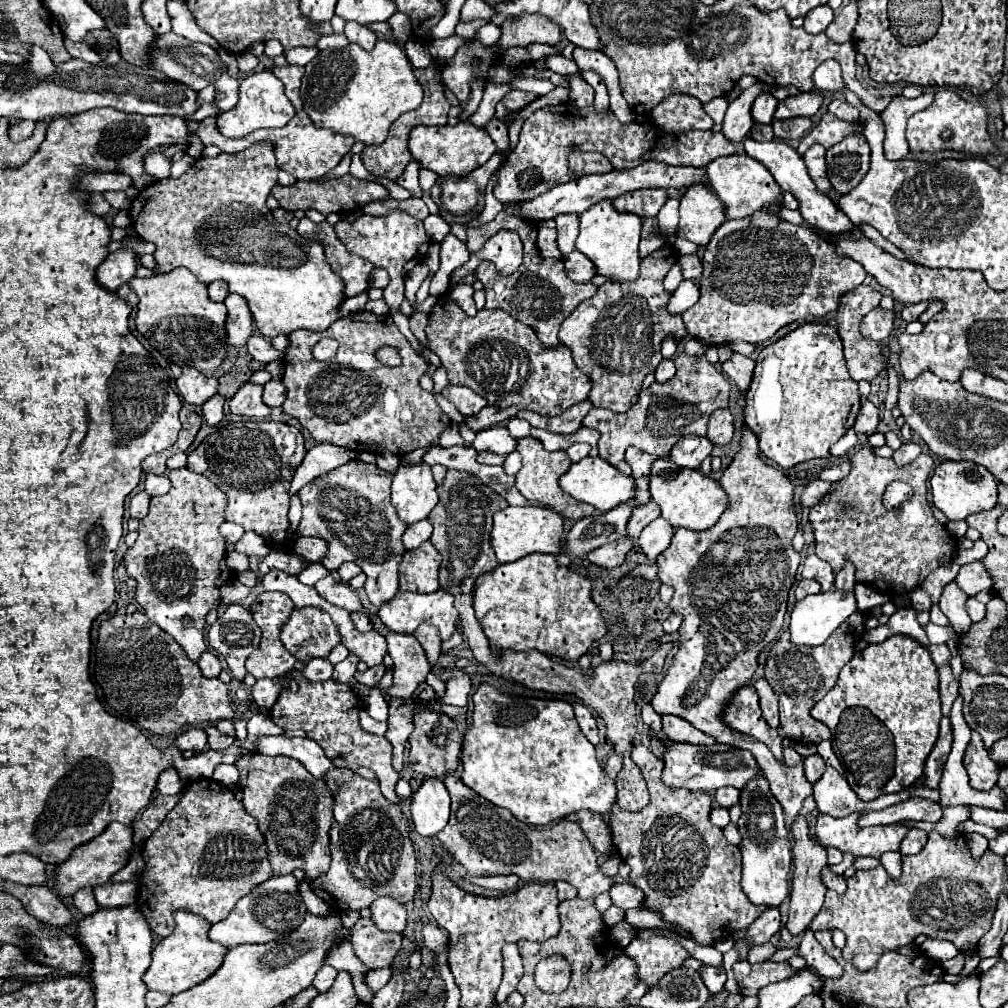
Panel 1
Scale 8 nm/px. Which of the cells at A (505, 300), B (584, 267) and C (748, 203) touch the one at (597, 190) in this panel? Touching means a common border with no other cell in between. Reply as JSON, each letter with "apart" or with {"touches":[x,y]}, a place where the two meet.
{"A":{"touches":[529,220]},"B":"apart","C":{"touches":[705,174]}}

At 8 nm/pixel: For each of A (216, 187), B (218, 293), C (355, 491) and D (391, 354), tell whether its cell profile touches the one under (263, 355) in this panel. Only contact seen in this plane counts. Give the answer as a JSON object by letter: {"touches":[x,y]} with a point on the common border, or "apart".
{"A":{"touches":[263,335]},"B":"apart","C":"apart","D":"apart"}

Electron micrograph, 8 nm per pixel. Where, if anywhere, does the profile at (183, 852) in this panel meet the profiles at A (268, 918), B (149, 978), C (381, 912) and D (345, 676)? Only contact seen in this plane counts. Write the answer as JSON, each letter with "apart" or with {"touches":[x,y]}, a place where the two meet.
{"A":{"touches":[240,898]},"B":{"touches":[188,911]},"C":"apart","D":"apart"}

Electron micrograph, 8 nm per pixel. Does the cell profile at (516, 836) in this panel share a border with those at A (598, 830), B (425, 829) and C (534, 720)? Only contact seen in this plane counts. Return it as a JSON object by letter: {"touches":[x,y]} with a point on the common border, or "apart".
{"A":{"touches":[582,831]},"B":{"touches":[449,807]},"C":{"touches":[505,807]}}

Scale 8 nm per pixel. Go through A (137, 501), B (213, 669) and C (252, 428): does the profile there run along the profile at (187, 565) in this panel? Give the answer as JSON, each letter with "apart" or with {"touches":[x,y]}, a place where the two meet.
{"A":{"touches":[148,509]},"B":{"touches":[200,654]},"C":{"touches":[216,487]}}

